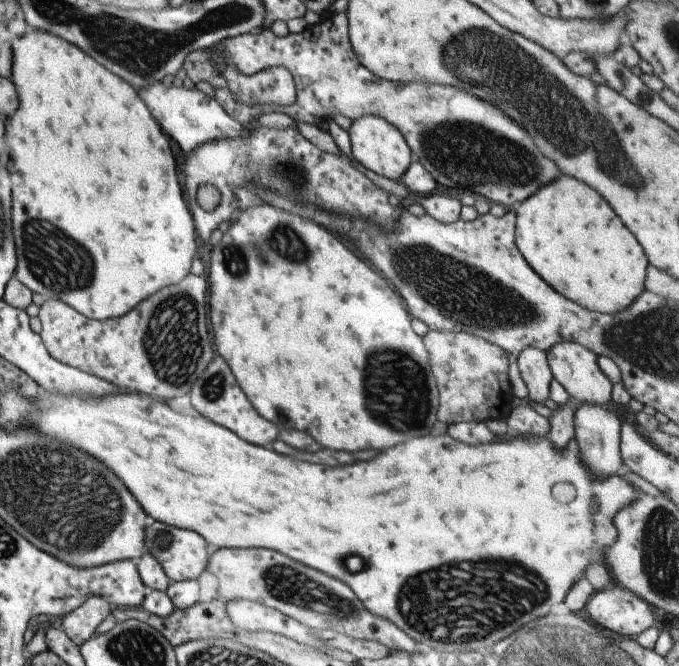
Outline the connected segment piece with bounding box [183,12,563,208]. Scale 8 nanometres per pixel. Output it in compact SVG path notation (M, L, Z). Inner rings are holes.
M346 12L337 13L332 20L328 18L318 24L308 25L303 32L289 33L283 38L276 37L270 28L262 28L260 31L218 42L216 46L217 51L219 50L230 62L233 62L239 72L248 76L269 67L285 66L292 73L297 87L297 100L294 105L244 103L231 92L228 82L208 59L206 50L191 53L183 66L190 80L194 83L210 82L216 89L215 100L231 118L234 118L244 128L248 129L256 124L261 114L270 112L284 113L296 121L316 126L319 126L324 120L333 118L334 115L345 115L350 118L351 122L365 115L375 115L398 128L410 148L412 161L419 161L436 183L448 188L462 188L475 197L485 198L491 204L503 204L505 208L520 205L523 201L530 199L530 196L536 195L540 188L555 182L559 174L563 174L552 160L542 155L524 128L520 128L514 120L510 120L510 116L506 114L502 116L496 106L492 106L483 99L451 85L415 81L407 84L395 81L390 83L375 77L372 72L360 65L351 48Z

